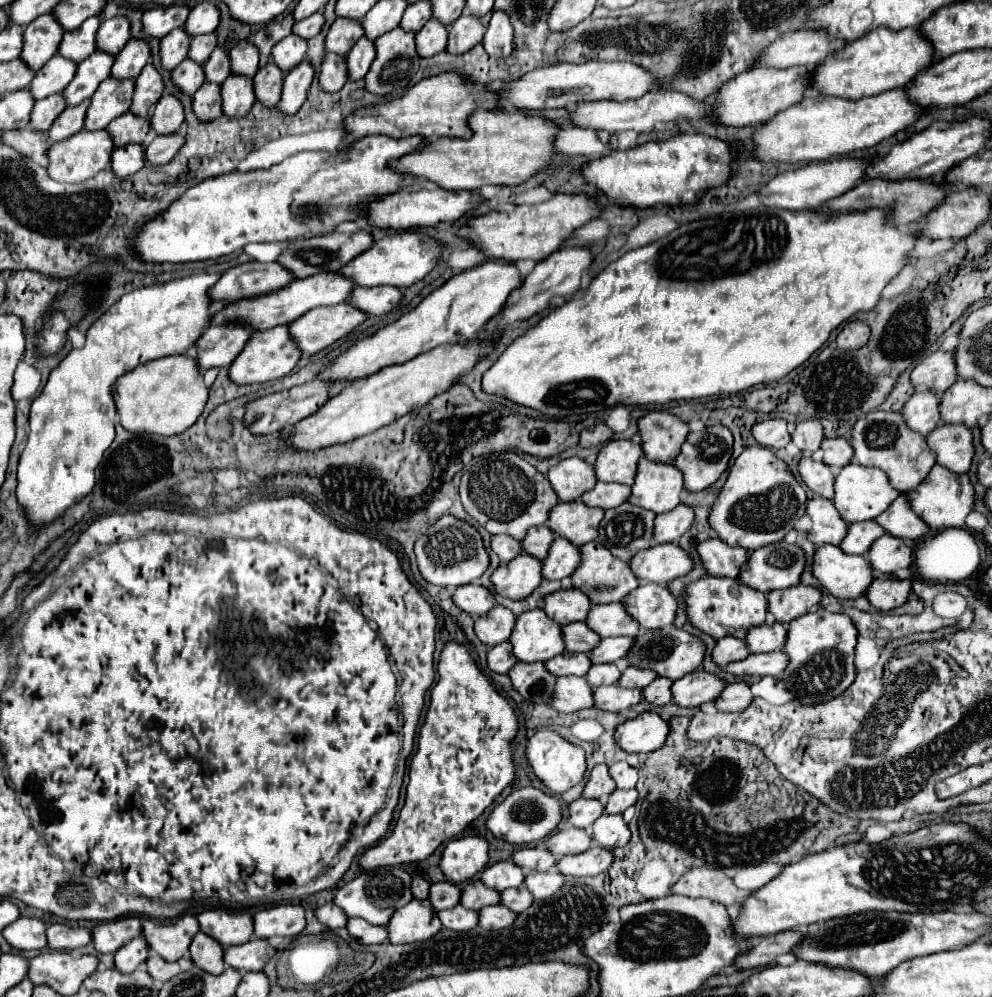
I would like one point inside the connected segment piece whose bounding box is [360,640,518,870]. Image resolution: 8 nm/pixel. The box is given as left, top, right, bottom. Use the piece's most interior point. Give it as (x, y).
(464, 760)

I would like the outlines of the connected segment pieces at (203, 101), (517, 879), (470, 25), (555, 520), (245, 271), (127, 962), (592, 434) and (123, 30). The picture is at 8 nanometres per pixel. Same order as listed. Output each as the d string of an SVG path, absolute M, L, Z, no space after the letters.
M204 82L200 86L200 90L194 94L194 112L204 122L210 122L222 116L222 96L220 96L218 84Z
M510 858L506 862L498 862L498 864L492 864L488 866L484 872L482 872L482 882L498 892L506 890L506 888L516 888L516 886L522 886L524 884L524 872L522 868Z
M462 14L452 26L448 36L448 52L450 54L462 54L474 48L482 42L486 28L480 24L478 18L472 18L470 14Z
M572 500L572 502L560 502L550 510L548 526L558 536L568 538L576 546L582 546L586 542L596 540L602 518L604 510L590 508L582 500Z
M246 262L230 268L220 276L220 280L208 288L208 298L212 302L232 302L240 298L254 298L260 294L268 294L272 290L284 288L292 280L292 274L280 264L262 264L262 262Z
M138 936L134 940L130 940L128 944L124 944L118 952L116 952L116 968L124 974L130 974L132 970L136 970L144 960L148 958L148 942Z
M602 422L602 424L596 424L596 426L586 428L586 430L580 434L580 446L582 446L582 448L604 446L608 440L612 440L612 436L614 436L614 432Z
M126 16L104 20L98 30L98 50L118 54L130 40L130 22Z

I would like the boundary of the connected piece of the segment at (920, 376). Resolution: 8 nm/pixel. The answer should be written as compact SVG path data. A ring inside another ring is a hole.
M932 352L928 354L910 374L914 386L924 386L944 394L956 378L956 354L954 352Z

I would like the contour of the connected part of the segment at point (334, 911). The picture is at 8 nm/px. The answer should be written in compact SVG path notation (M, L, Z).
M328 902L324 906L320 906L316 910L316 916L322 924L326 924L328 928L342 928L348 922L348 916L344 916L344 912L340 912L340 908L336 908L334 902Z

